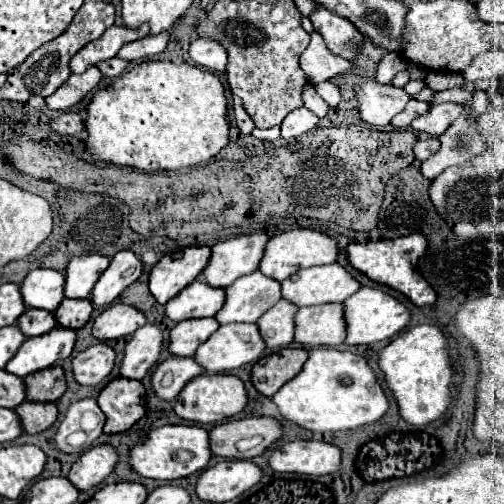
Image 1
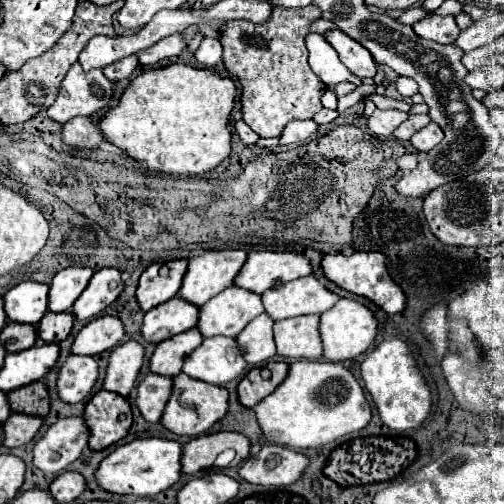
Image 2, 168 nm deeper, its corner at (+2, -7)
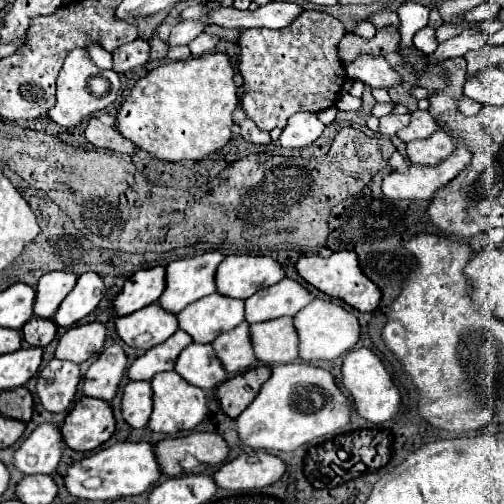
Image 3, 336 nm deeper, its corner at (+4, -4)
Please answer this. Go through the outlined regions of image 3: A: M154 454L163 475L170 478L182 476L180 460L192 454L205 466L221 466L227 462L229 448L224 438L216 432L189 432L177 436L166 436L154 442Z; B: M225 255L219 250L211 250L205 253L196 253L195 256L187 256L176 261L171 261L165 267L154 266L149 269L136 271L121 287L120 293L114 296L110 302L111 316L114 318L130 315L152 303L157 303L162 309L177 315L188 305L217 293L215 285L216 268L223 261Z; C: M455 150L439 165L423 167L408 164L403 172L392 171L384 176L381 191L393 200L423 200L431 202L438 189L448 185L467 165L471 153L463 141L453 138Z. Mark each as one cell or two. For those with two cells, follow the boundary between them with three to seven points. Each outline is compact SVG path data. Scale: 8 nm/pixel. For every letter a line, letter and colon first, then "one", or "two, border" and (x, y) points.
A: one
B: two, border (165, 267), (165, 284), (157, 298), (157, 302)
C: one

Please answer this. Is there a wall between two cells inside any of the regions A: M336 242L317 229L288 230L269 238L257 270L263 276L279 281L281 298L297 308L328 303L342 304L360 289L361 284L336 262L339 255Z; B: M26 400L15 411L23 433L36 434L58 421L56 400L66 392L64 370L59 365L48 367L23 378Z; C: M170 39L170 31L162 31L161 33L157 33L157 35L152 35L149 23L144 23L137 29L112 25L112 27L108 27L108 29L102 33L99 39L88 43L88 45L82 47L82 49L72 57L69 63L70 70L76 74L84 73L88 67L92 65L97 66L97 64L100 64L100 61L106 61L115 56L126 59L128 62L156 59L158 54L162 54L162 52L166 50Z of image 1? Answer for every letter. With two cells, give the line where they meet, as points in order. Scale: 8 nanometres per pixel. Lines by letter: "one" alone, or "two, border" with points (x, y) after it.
A: two, border (335, 262), (301, 268), (279, 281)
B: two, border (25, 401), (40, 402), (55, 402)
C: two, border (150, 34), (148, 33), (141, 38), (126, 43), (117, 52), (117, 55)

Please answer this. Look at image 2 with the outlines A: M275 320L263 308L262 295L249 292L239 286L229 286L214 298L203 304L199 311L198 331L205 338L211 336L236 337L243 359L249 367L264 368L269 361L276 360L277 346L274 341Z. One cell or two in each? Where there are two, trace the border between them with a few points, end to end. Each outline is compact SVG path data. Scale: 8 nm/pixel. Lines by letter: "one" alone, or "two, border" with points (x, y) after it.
A: two, border (264, 311), (257, 315), (237, 337)

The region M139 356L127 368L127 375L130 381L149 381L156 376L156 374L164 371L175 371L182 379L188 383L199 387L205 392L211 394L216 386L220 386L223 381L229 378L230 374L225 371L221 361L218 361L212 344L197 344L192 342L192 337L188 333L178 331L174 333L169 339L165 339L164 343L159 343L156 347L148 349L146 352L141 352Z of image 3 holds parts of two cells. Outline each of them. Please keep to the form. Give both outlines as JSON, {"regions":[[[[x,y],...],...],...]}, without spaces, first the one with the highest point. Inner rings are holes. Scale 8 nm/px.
{"regions":[[[[178,331],[164,343],[159,343],[156,347],[139,353],[132,365],[127,368],[127,375],[130,381],[149,381],[156,374],[164,371],[172,371],[177,361],[178,355],[192,342],[192,337],[188,333]]],[[[194,342],[180,352],[173,371],[194,387],[199,387],[209,394],[230,376],[221,361],[218,361],[212,344]]]]}

